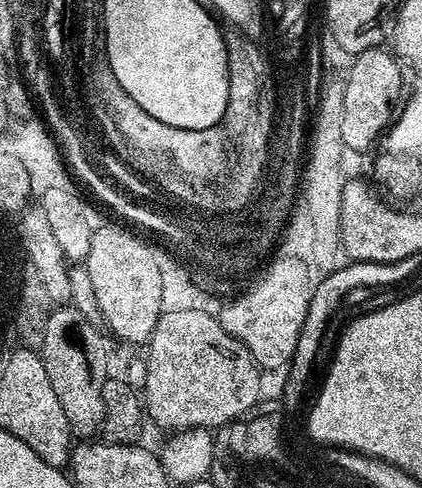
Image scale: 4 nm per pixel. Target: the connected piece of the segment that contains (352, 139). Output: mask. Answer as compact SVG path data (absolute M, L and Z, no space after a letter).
M390 49L366 50L354 55L347 70L347 78L342 135L350 148L367 152L375 141L375 145L380 141L381 135L396 117L397 107L404 97L401 67Z

